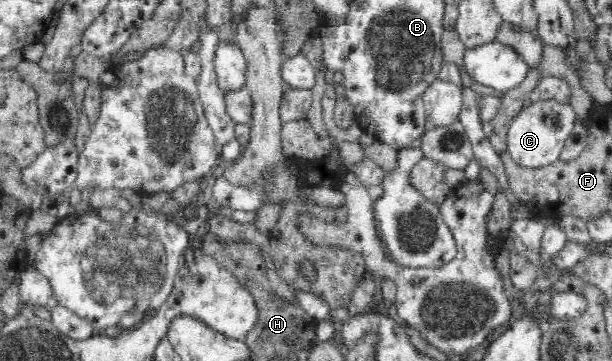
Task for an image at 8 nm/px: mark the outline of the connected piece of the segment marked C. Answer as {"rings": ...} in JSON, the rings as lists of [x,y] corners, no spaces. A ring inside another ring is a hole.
{"rings":[[[539,100],[519,111],[509,124],[506,151],[521,167],[539,169],[557,162],[563,142],[569,137],[574,121],[578,119],[572,107],[551,100]]]}

